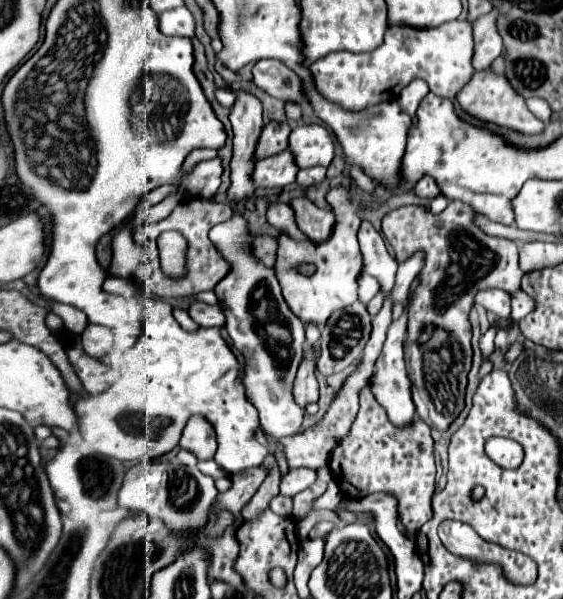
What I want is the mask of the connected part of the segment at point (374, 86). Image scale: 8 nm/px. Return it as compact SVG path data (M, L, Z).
M454 19L434 29L390 25L384 43L376 51L360 55L348 51L330 53L314 61L310 71L314 75L318 91L328 101L342 105L348 111L362 111L370 105L398 99L400 91L414 79L424 79L432 93L454 99L460 89L472 79L472 57L472 25L464 19Z

